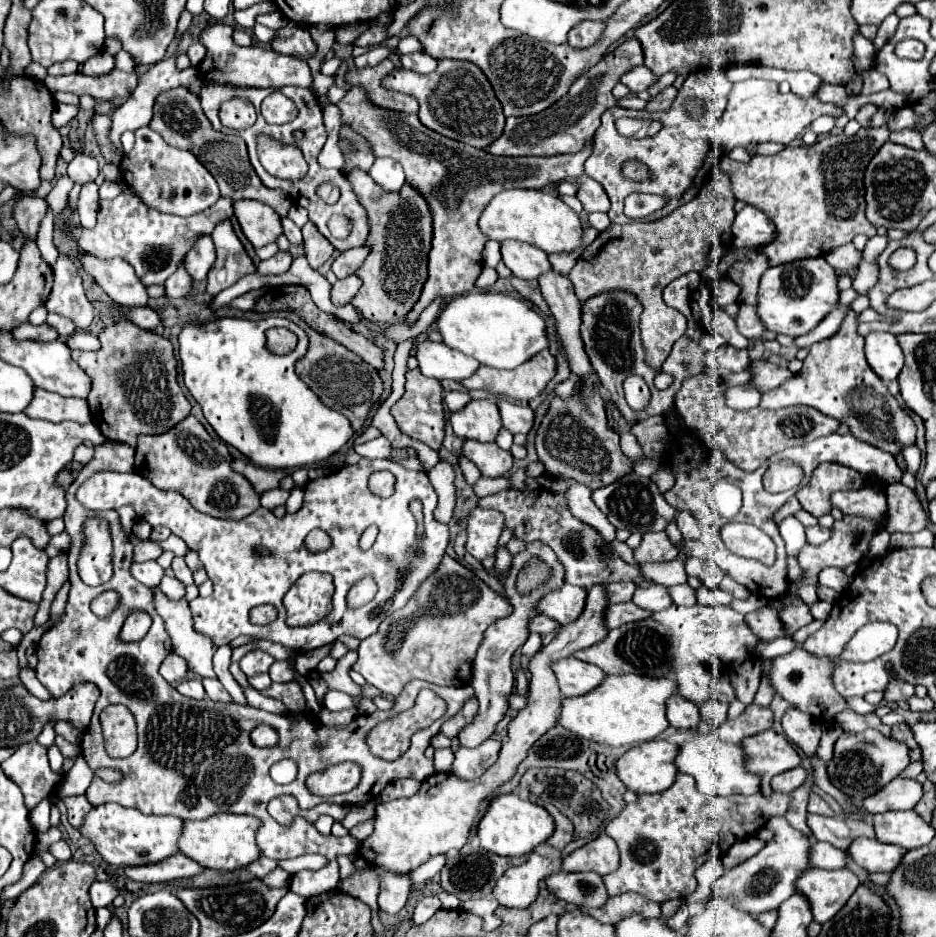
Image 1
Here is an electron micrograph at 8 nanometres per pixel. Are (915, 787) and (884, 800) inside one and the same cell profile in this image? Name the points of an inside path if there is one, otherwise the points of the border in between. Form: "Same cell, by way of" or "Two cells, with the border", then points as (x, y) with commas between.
Same cell, by way of (899, 797)

